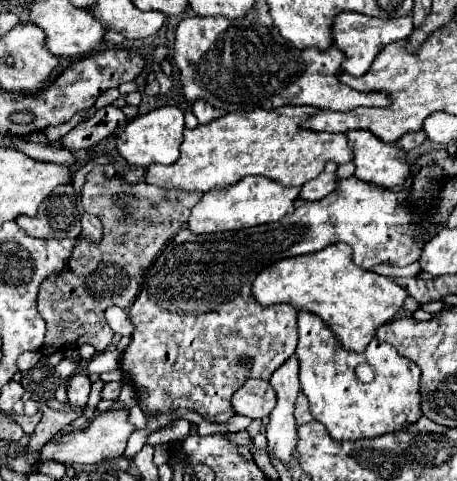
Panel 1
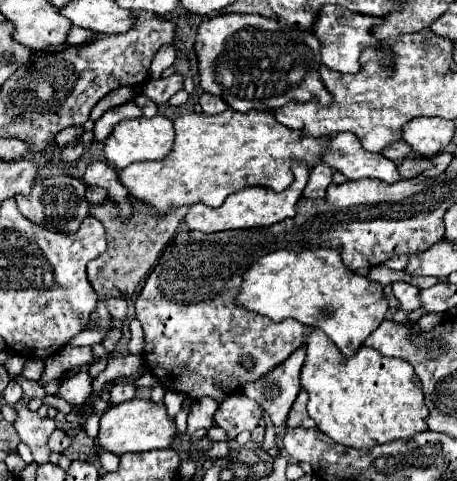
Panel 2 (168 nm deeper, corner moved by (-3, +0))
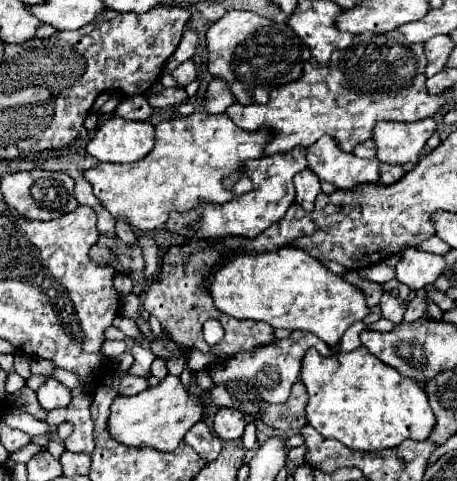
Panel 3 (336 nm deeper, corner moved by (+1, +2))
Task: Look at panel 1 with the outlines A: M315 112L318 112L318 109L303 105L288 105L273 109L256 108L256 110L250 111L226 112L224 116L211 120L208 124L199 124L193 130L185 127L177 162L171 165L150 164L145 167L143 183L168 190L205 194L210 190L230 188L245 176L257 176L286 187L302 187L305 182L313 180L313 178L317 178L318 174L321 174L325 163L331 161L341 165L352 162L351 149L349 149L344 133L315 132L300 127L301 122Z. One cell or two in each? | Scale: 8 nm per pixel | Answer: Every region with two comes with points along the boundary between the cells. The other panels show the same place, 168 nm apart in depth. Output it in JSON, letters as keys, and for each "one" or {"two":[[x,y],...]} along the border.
{"A":"one"}

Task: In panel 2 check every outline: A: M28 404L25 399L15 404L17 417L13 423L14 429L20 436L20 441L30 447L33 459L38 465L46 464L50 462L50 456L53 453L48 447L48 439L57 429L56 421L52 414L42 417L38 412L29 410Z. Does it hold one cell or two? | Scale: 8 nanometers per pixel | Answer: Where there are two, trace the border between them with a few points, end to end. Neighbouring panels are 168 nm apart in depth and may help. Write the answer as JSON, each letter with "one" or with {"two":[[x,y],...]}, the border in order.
{"A":"one"}

